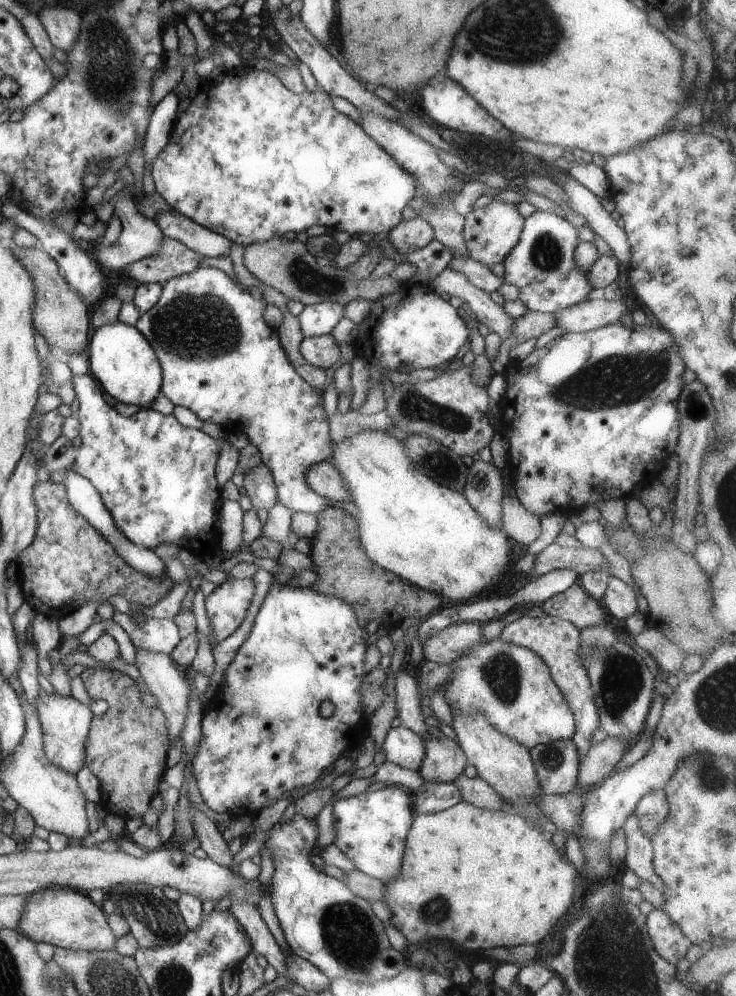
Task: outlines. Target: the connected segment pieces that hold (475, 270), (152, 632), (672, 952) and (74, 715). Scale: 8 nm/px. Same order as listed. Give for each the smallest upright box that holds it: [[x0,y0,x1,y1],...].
[[447,256,506,295],[112,609,182,655],[646,909,693,966],[36,691,94,775]]

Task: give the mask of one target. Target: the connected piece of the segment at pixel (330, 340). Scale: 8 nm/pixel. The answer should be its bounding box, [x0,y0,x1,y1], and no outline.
[300,334,340,371]

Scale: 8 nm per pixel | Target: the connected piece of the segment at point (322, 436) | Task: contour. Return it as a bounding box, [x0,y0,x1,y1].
[134,267,335,515]

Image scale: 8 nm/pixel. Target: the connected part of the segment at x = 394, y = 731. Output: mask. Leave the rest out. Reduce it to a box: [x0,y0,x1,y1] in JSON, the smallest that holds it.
[382,725,426,771]

